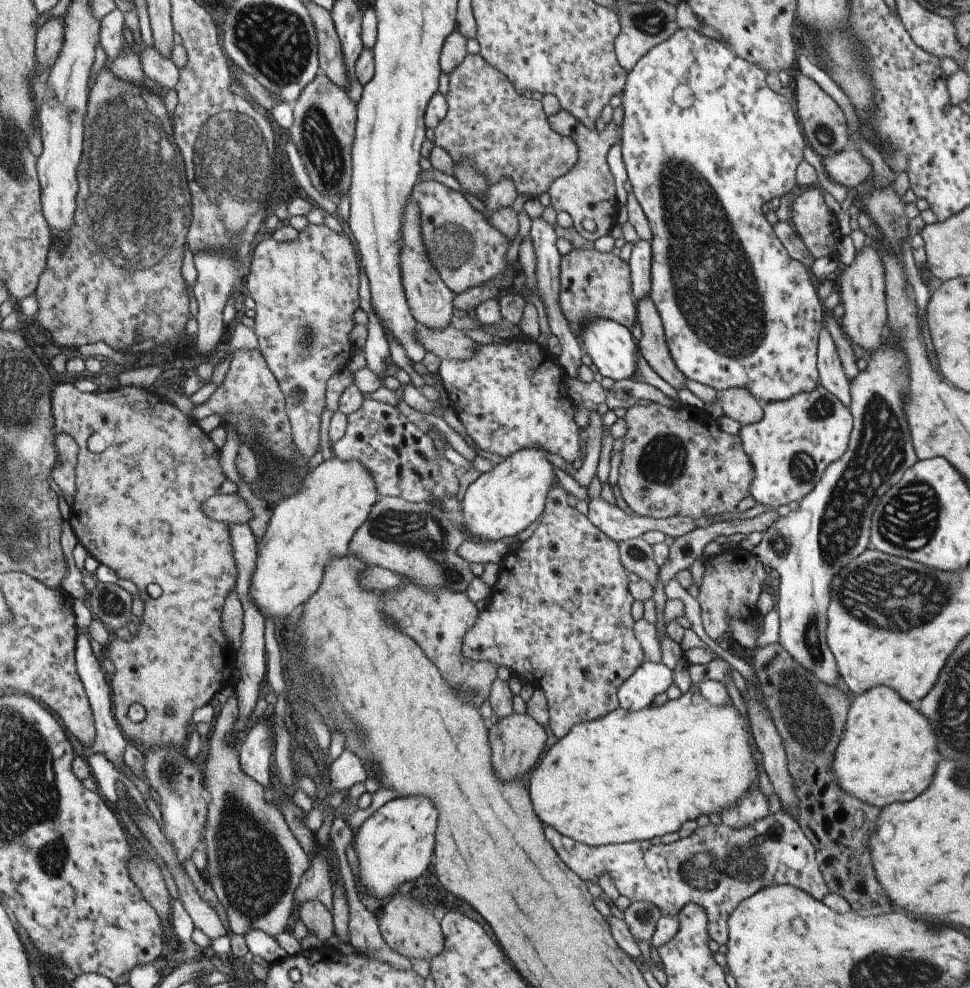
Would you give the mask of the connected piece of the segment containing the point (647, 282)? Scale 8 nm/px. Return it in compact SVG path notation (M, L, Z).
M639 240L633 244L630 258L630 280L636 301L649 296L651 290L651 241Z

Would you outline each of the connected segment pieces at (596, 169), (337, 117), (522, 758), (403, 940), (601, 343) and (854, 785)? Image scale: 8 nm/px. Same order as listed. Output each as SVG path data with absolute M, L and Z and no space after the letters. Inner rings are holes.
M560 109L556 114L548 117L548 124L560 136L571 138L572 142L578 147L578 158L576 164L564 176L560 176L550 185L547 192L550 195L552 208L556 212L567 212L573 220L575 230L588 240L598 240L600 236L606 236L611 232L613 226L617 223L617 199L616 189L614 188L614 176L606 163L608 150L613 144L618 142L621 136L621 129L614 122L606 125L602 132L596 128L589 129L584 126L576 117L573 117L568 111ZM592 219L596 224L596 230L587 231L582 226L582 221Z
M320 71L294 102L293 116L294 124L288 130L289 138L297 146L312 186L330 200L333 209L340 204L342 195L350 194L357 104L348 98L343 87L333 83Z
M510 714L508 718L501 718L493 725L489 725L488 742L492 748L492 768L496 770L500 780L512 780L524 772L530 772L536 762L540 760L540 755L546 748L546 730L540 726L534 718L528 714Z
M409 888L400 890L388 904L383 906L378 917L379 929L384 942L406 958L425 959L431 963L444 948L441 922L434 917L431 907L424 898L413 898Z
M594 318L590 320L580 336L577 337L583 352L592 358L599 372L604 377L610 377L615 381L626 380L636 376L636 364L638 364L639 345L632 336L631 329L610 320L610 318Z
M886 686L874 687L864 694L854 695L848 710L846 730L840 736L834 760L830 764L832 778L842 792L870 806L883 808L886 804L891 805L894 802L908 802L916 798L916 794L922 794L930 788L942 754L936 748L936 734L930 726L930 720L918 710L910 702L906 702L894 688Z

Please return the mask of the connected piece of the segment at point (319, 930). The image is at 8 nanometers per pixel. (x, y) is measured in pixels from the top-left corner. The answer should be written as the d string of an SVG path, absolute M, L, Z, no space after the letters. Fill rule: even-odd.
M318 900L302 902L298 908L298 918L306 926L308 934L315 936L324 944L328 944L325 942L334 936L332 914L323 902Z

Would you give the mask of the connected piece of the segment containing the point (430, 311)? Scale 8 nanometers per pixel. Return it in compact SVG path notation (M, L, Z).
M411 197L408 204L406 204L406 208L404 208L404 212L402 212L402 250L400 250L402 288L404 288L410 312L416 322L420 322L420 324L424 324L432 330L434 328L440 330L440 328L448 327L450 320L457 312L452 305L455 294L444 284L442 277L430 262L428 250L426 250L424 240L422 240L420 214L422 214L420 204L418 204L416 198Z

